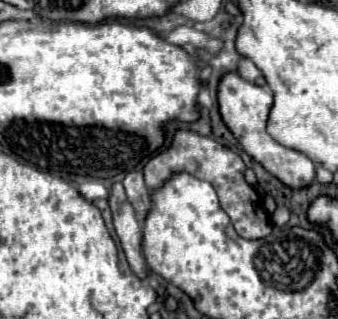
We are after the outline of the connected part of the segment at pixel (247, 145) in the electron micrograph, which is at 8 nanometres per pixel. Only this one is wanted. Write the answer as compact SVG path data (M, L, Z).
M236 73L222 75L222 79L218 83L218 111L220 111L220 117L222 117L224 125L236 137L236 141L244 147L244 151L252 159L256 159L268 173L278 177L284 185L288 185L292 189L310 185L314 181L314 177L316 177L316 173L314 173L316 165L304 153L288 149L288 147L276 143L268 135L266 119L268 119L270 107L272 107L272 93L266 87L254 85L254 83L246 81L246 79L242 79Z

